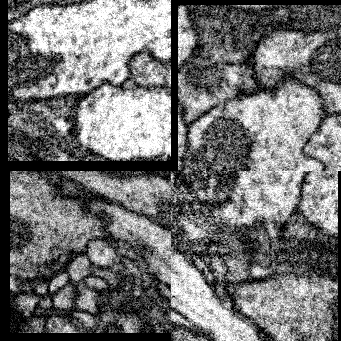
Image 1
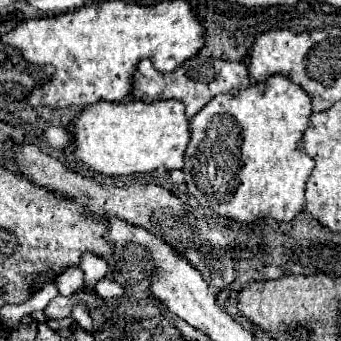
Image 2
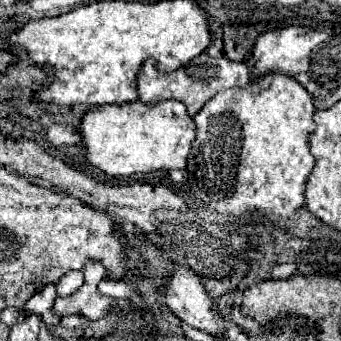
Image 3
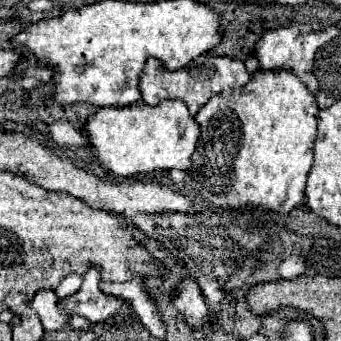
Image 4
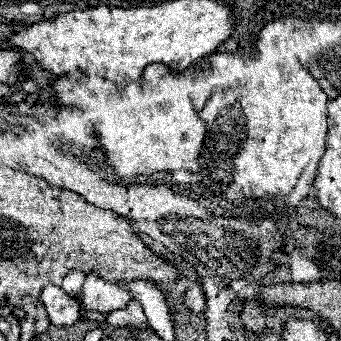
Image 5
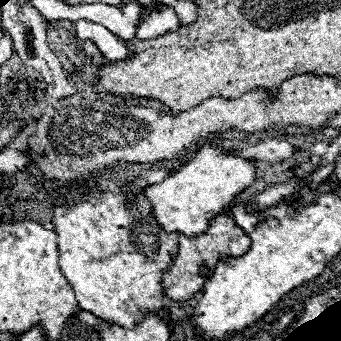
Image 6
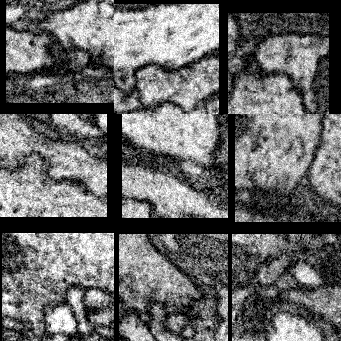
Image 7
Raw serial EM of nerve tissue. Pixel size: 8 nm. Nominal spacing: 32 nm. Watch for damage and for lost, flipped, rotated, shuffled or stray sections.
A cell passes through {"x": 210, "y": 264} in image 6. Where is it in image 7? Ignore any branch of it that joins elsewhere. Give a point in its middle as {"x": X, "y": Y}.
{"x": 193, "y": 84}

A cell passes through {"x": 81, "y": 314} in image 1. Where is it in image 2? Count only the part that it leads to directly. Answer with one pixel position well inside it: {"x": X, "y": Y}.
{"x": 86, "y": 340}

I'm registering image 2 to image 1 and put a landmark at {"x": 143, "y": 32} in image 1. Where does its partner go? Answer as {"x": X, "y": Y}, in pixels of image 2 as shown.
{"x": 140, "y": 41}

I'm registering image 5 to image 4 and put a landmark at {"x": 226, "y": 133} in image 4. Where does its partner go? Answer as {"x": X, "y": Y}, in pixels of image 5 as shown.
{"x": 229, "y": 131}

